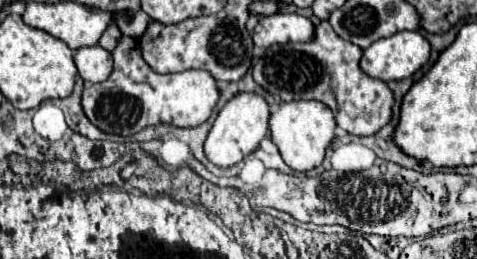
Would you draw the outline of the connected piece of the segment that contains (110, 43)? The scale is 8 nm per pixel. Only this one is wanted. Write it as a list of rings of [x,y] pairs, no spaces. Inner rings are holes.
[[[109,25],[107,31],[103,33],[103,37],[99,39],[99,45],[101,45],[103,49],[107,49],[107,51],[113,51],[115,45],[119,43],[119,39],[121,39],[121,31],[119,31],[119,27],[117,27],[117,25]]]

